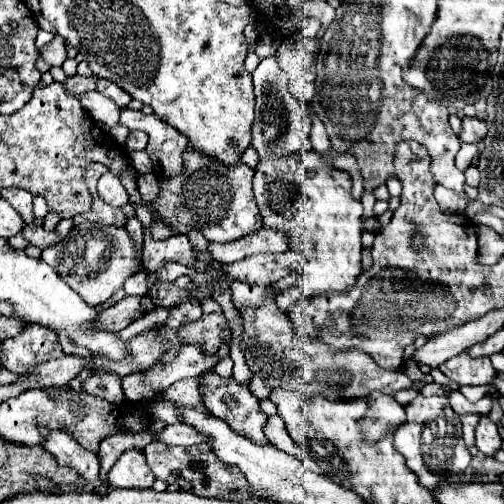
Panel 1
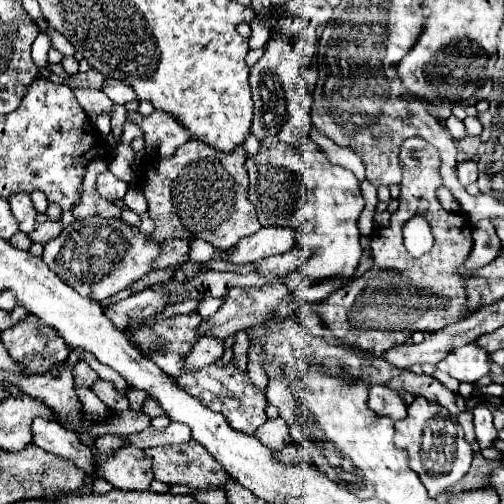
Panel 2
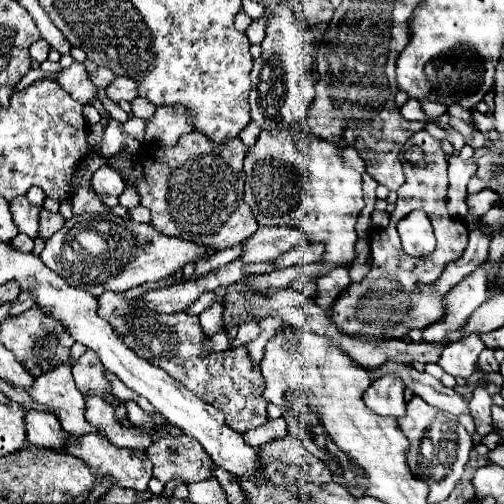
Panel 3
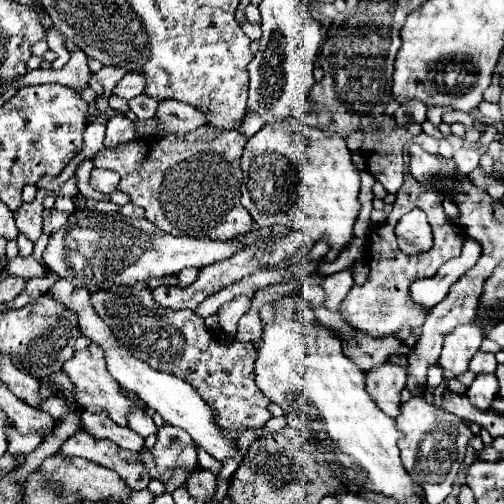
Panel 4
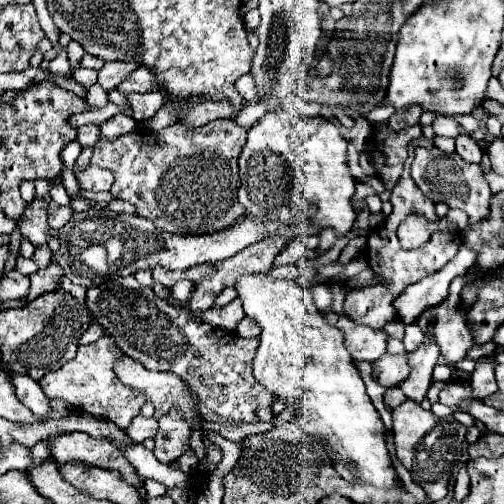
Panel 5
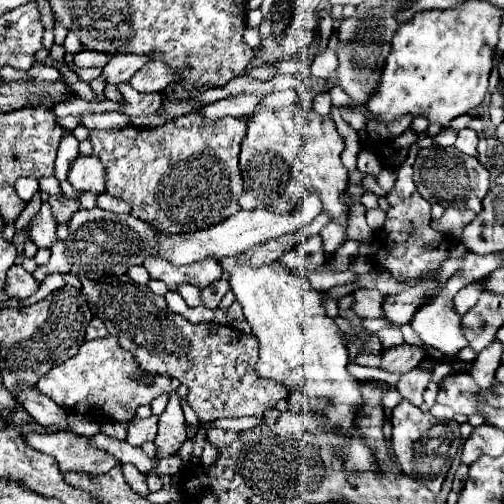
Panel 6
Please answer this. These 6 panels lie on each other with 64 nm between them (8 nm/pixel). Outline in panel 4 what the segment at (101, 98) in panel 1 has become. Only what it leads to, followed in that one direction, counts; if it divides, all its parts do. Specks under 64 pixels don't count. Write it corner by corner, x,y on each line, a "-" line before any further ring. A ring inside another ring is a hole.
78,50
78,52
71,52
71,57
60,70
30,70
26,72
26,76
20,76
20,80
12,82
6,86
6,90
14,90
14,88
20,88
20,86
26,86
26,84
40,84
40,82
58,82
74,92
82,92
84,88
88,88
88,80
90,80
90,70
88,70
88,64
86,64
86,56

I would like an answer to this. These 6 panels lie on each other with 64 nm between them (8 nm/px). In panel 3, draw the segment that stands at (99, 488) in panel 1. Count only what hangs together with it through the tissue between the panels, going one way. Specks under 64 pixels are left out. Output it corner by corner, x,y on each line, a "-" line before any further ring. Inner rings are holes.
30,410
30,412
26,412
24,424
26,424
28,442
34,446
50,448
50,450
66,450
70,444
78,442
76,436
68,436
62,430
60,422
50,412

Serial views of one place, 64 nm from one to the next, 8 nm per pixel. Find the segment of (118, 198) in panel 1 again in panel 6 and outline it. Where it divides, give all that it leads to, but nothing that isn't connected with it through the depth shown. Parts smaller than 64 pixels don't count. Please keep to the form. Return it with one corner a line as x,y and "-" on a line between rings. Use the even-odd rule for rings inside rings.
78,156
70,168
68,180
78,190
94,190
98,194
106,192
106,170
96,156

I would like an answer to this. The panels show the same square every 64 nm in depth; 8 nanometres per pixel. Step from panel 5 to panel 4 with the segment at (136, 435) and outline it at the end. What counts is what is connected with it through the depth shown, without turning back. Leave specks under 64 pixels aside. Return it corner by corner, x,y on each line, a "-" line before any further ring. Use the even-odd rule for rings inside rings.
132,408
132,412
128,414
128,428
140,434
142,438
148,438
157,432
157,426
152,417
148,416
142,408

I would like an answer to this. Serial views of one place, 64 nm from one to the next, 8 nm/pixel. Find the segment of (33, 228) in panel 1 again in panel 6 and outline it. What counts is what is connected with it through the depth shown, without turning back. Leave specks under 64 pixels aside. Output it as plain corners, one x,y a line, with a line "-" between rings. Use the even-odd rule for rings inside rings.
50,196
48,204
52,208
56,224
68,224
72,214
78,210
78,200
70,200
66,196

